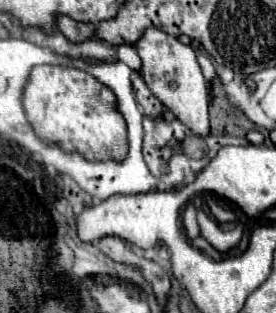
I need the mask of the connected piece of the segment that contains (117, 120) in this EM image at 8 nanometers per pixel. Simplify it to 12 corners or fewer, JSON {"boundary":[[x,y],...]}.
{"boundary":[[34,66],[36,136],[88,162],[122,162],[126,120],[92,74]]}

